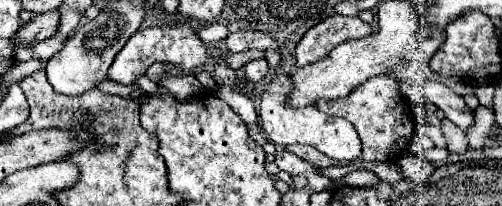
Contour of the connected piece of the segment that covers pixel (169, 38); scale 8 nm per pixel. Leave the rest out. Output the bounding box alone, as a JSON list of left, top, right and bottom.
[108,22,210,84]

